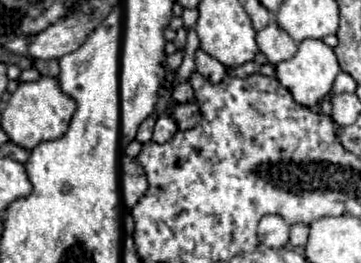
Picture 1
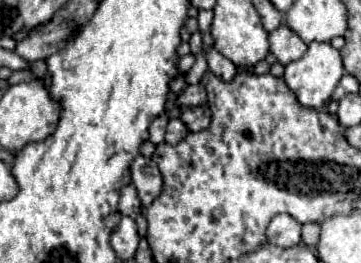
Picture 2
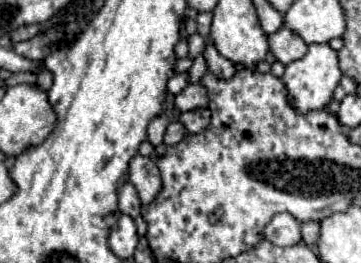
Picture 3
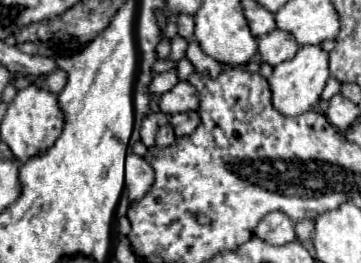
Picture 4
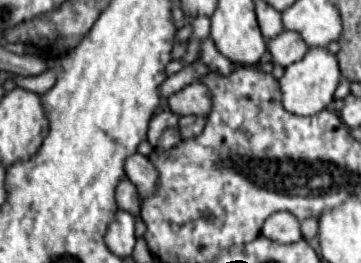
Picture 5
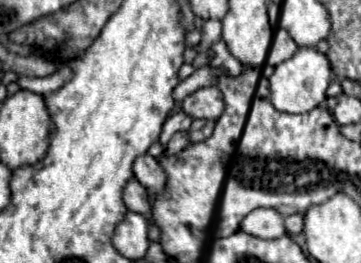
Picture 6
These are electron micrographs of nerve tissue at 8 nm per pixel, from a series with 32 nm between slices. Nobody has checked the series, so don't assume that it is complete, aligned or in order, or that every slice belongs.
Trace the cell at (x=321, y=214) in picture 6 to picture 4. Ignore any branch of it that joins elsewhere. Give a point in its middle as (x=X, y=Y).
(x=343, y=240)

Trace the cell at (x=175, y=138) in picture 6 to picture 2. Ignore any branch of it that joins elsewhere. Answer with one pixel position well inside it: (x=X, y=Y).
(x=177, y=131)

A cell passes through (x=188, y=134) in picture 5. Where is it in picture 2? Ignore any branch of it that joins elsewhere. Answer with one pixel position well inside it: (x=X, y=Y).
(x=197, y=118)

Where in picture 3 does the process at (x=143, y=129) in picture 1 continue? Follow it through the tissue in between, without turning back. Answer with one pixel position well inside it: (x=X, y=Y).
(x=157, y=128)

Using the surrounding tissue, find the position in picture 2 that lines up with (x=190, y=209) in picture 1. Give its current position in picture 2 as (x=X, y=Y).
(x=201, y=209)

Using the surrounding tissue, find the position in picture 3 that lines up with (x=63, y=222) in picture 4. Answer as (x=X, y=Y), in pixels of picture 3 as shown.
(x=52, y=222)

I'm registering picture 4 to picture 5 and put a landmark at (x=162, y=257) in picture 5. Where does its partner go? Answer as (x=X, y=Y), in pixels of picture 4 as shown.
(x=146, y=257)

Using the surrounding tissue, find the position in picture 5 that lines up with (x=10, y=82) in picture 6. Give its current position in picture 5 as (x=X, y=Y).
(x=6, y=81)

